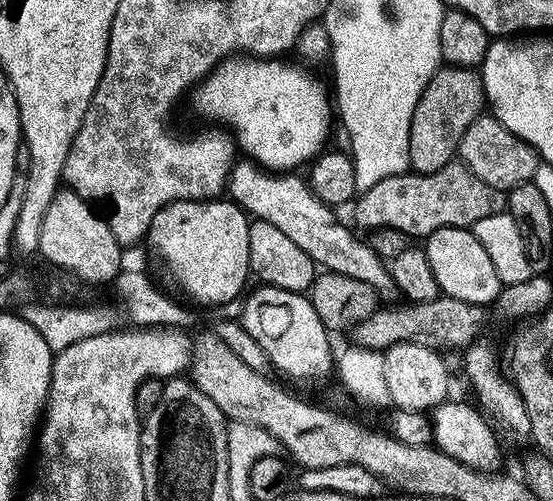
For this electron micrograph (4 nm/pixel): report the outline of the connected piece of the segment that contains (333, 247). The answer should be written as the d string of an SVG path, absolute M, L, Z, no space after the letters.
M242 160L230 171L228 194L233 201L237 202L246 211L251 219L267 222L268 224L276 224L276 228L280 228L280 232L285 232L299 248L304 248L304 252L308 252L310 259L321 267L323 271L332 274L347 274L356 280L364 280L364 284L371 286L379 299L390 300L386 298L395 296L396 289L394 278L388 269L387 263L379 258L367 241L362 240L361 242L334 215L337 213L331 207L320 201L313 194L305 177L297 178L296 175L297 173L294 172L267 172L249 160Z

